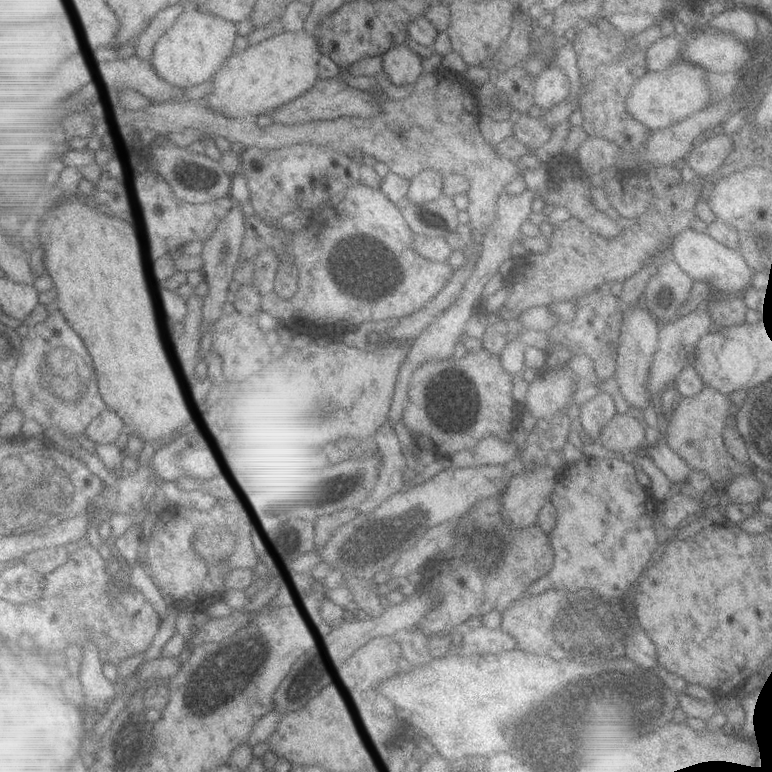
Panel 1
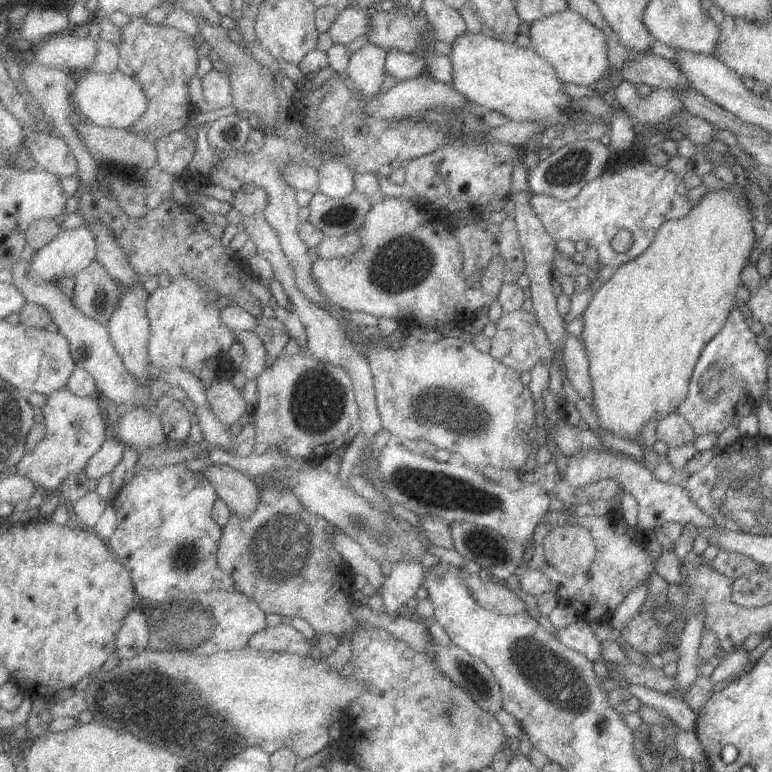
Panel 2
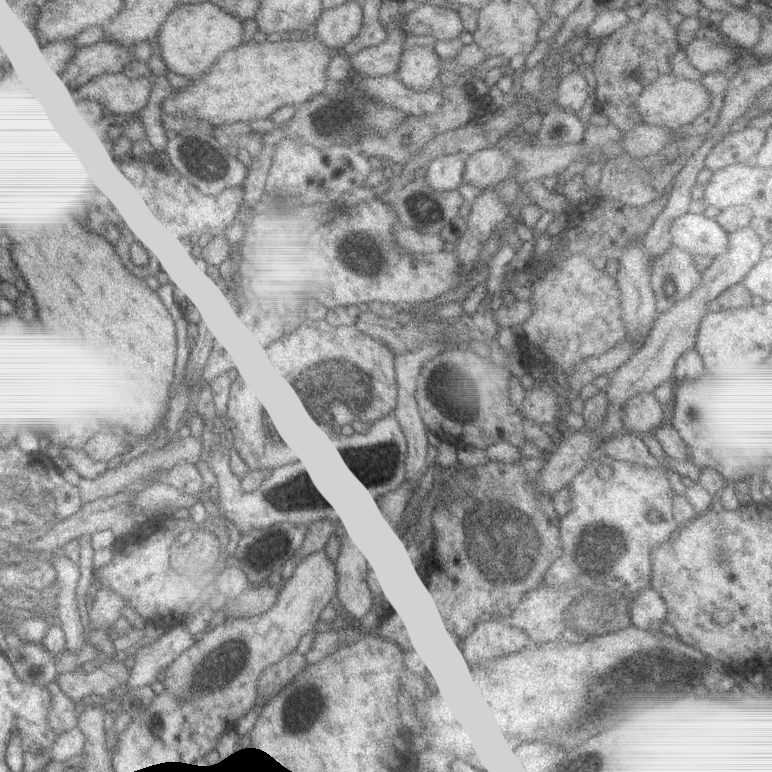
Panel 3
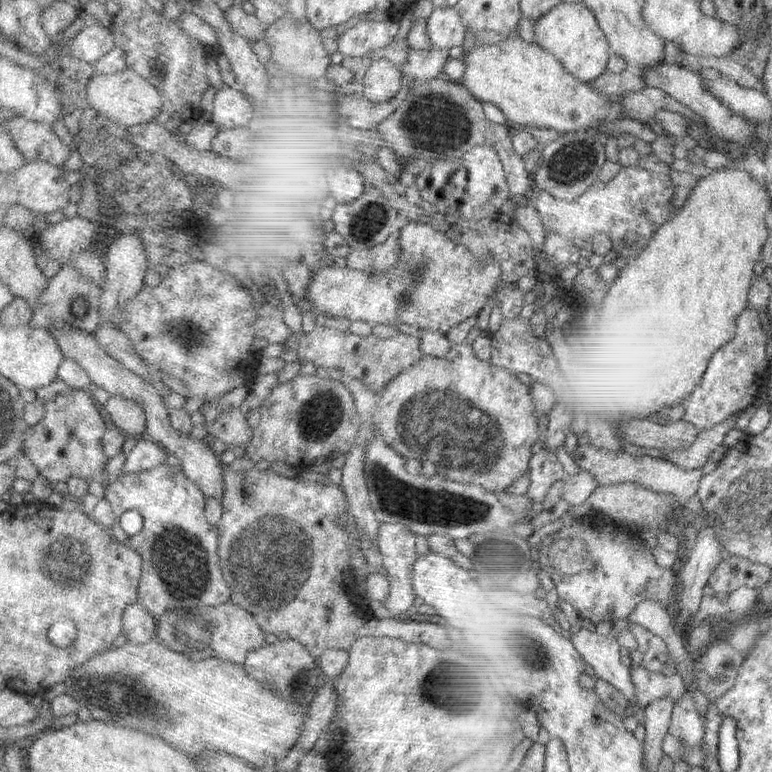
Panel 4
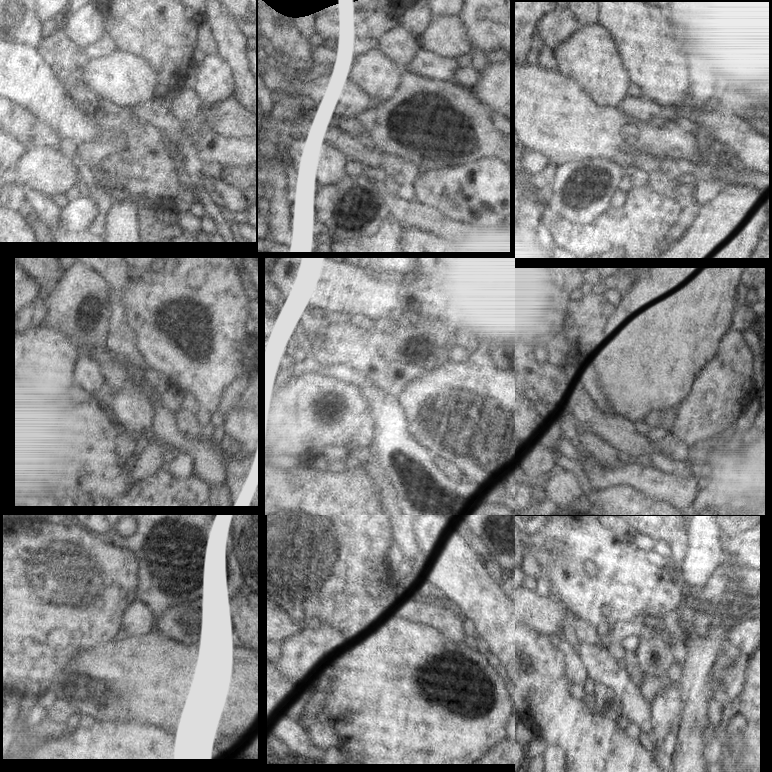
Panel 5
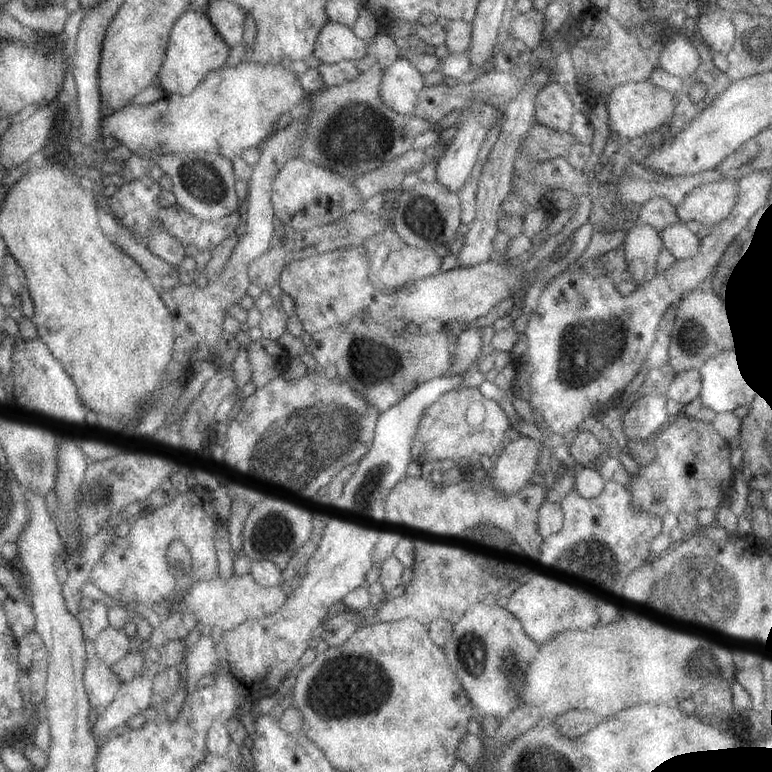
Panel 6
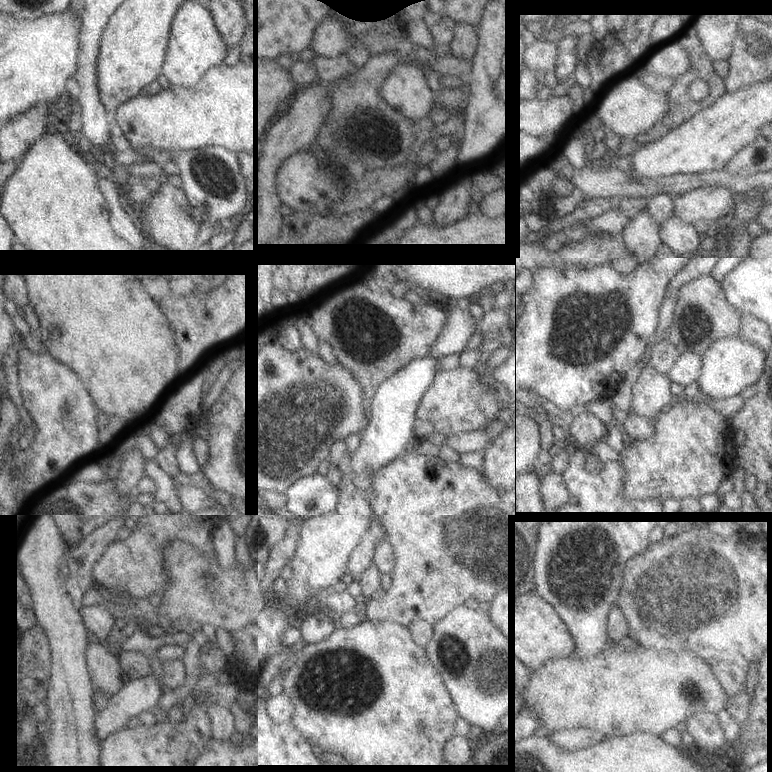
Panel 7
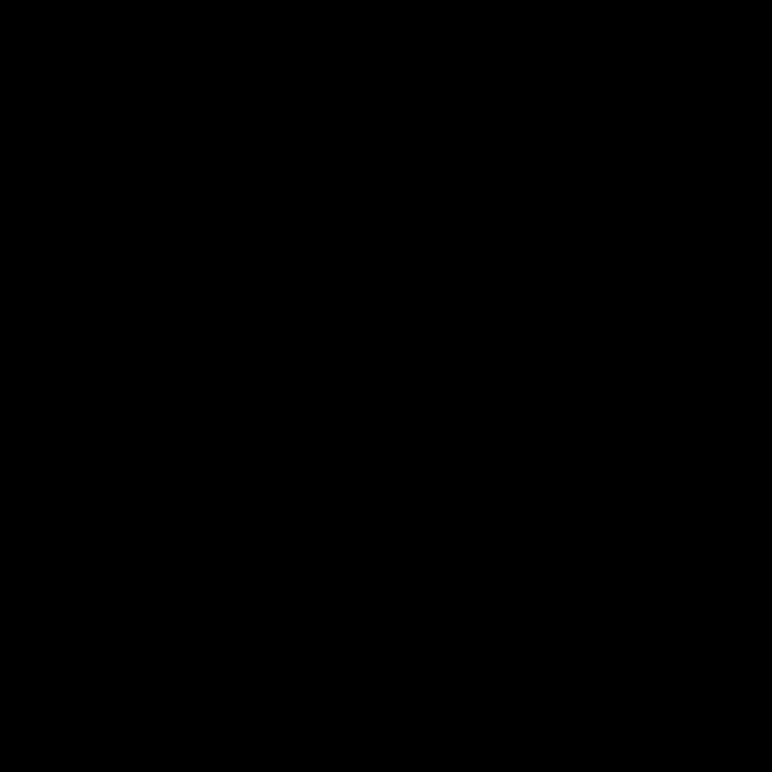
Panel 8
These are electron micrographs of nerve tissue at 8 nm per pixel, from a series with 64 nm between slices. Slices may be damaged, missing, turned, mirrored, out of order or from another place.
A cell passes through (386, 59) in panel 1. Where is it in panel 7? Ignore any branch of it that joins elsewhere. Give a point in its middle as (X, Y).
(406, 90)

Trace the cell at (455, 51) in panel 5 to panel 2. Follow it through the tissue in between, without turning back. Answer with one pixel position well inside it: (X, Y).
(448, 24)

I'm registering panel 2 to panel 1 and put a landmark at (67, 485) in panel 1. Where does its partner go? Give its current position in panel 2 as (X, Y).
(714, 489)

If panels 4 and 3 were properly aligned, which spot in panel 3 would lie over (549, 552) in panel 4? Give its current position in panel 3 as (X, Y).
(214, 549)

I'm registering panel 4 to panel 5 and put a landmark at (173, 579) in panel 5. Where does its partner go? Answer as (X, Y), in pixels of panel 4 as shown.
(176, 586)

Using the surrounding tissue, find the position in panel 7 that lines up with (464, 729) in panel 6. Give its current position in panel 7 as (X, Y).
(448, 727)

